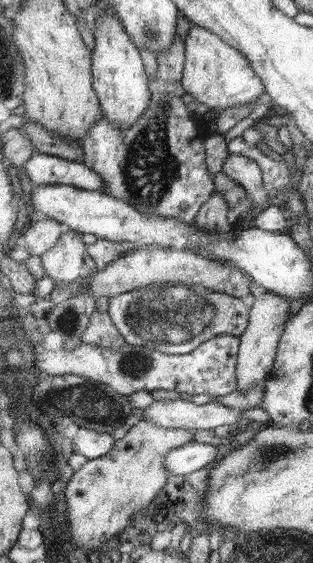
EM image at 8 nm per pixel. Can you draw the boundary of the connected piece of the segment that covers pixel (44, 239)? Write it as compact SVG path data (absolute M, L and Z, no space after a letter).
M34 216L29 229L23 235L23 241L32 256L42 256L58 243L65 231L66 228L53 219Z

